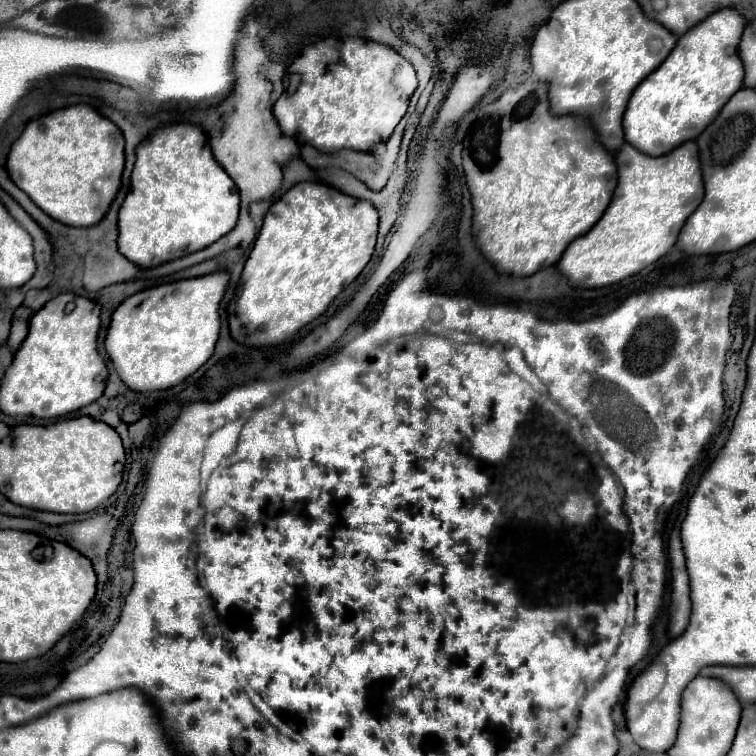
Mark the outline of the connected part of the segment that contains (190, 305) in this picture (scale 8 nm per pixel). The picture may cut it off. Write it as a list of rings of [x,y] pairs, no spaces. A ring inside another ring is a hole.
[[[228,273],[162,283],[128,297],[110,319],[104,349],[124,385],[136,393],[164,391],[200,369],[212,355],[220,333],[220,301]]]

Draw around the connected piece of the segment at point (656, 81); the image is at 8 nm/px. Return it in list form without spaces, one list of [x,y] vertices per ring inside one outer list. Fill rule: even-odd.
[[[722,9],[684,33],[664,63],[634,89],[624,111],[626,143],[646,155],[660,157],[676,145],[694,141],[742,87],[744,69],[736,49],[744,25],[746,21],[738,11]]]

